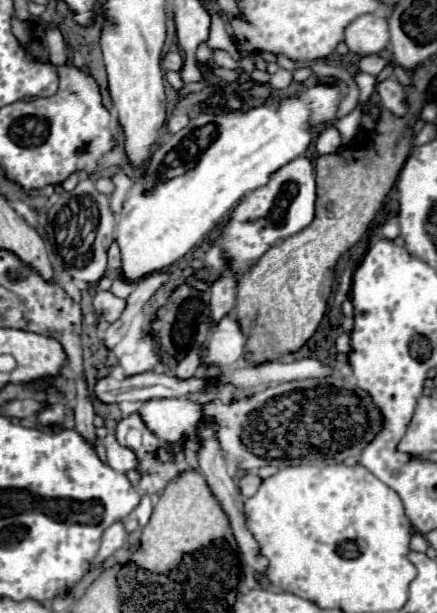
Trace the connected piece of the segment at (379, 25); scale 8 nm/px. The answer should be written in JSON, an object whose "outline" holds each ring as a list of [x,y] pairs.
{"outline":[[[373,13],[359,17],[345,29],[345,43],[349,51],[357,55],[381,53],[389,43],[387,19]]]}

